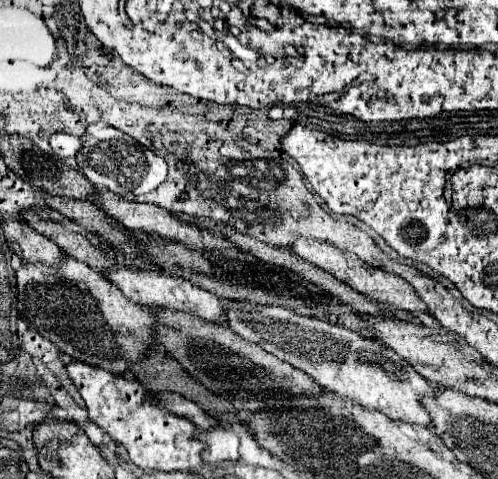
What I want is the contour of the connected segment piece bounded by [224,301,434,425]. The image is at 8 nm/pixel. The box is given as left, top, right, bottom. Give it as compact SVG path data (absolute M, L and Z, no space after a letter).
M232 301L224 311L224 321L240 337L260 345L266 353L272 353L280 361L286 361L310 375L320 387L342 397L350 397L352 401L366 405L366 409L378 409L388 417L430 425L430 415L422 405L418 405L418 397L422 393L434 393L434 387L410 369L410 365L406 365L406 361L402 361L402 357L392 349L378 345L378 341L316 317L250 301Z

